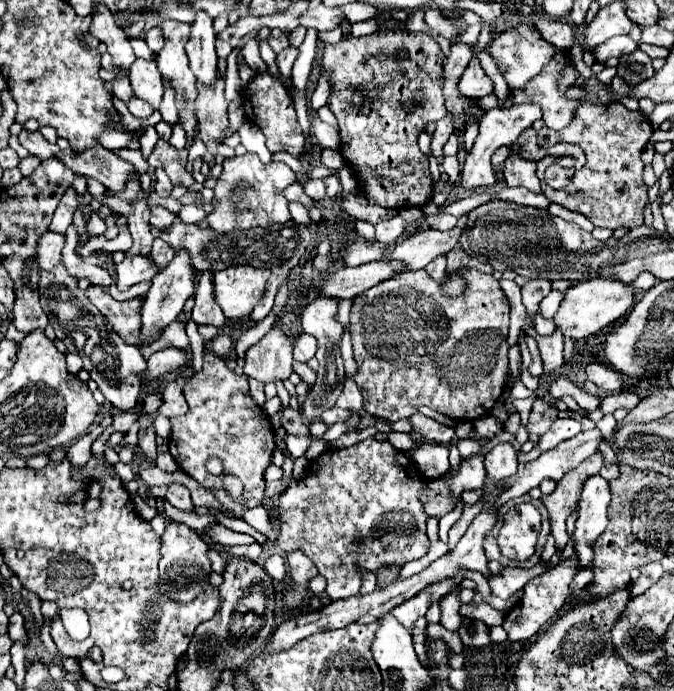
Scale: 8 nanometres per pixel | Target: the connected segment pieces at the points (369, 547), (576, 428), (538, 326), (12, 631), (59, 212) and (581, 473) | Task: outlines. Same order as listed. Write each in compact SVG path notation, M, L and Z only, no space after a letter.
M367 438L351 448L331 448L327 452L323 452L319 458L311 460L309 462L309 472L305 478L301 478L299 482L293 480L291 486L279 496L279 502L277 502L277 510L279 510L279 524L281 524L281 534L277 538L277 544L283 552L295 552L295 550L301 550L305 552L317 566L319 574L327 580L327 594L331 600L339 600L339 598L347 598L347 596L355 596L361 588L361 582L363 582L363 570L365 572L373 572L377 574L377 570L381 570L381 566L403 566L411 560L417 560L421 556L427 554L429 550L429 538L425 534L425 522L427 522L427 514L425 510L421 508L421 490L425 490L425 486L429 484L429 480L417 470L415 462L411 460L409 454L401 452L401 450L395 450L395 446L391 446L387 440L375 440L375 438Z
M559 418L559 420L555 420L555 424L551 426L551 430L549 430L545 436L541 436L537 448L533 448L529 454L519 452L519 456L525 456L525 462L535 460L543 450L553 448L555 444L559 444L559 442L563 442L563 440L575 436L577 432L581 432L581 422L571 420L571 418Z
M537 312L537 314L535 314L535 330L537 330L537 334L551 334L551 332L553 332L553 328L555 328L553 320L543 318L543 314L541 314L541 312Z
M17 612L9 618L9 636L11 636L11 640L27 642L27 634L25 634L25 626L23 626L23 616L17 614Z
M69 188L69 190L63 194L63 198L61 198L61 202L59 202L59 206L57 206L55 214L53 214L51 230L59 232L59 234L65 234L65 230L67 230L69 224L73 222L73 212L75 212L75 208L77 208L77 192L75 192L73 188Z
M601 452L593 454L585 462L581 462L575 470L569 470L559 482L557 488L551 494L543 494L541 502L549 510L549 524L551 524L551 534L555 538L557 548L565 548L569 534L565 530L565 520L579 510L579 496L583 490L583 484L589 476L599 474L603 468L603 456Z

